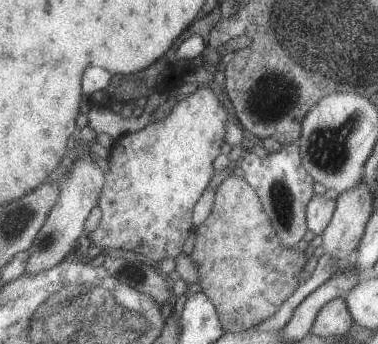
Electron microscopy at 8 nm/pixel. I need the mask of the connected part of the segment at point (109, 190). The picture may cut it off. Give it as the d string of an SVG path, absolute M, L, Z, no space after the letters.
M201 86L188 96L181 97L161 125L146 125L136 132L124 133L114 140L109 149L109 169L104 172L105 181L98 205L102 218L98 227L88 233L91 243L105 249L134 251L160 263L165 257L176 258L192 232L193 207L207 189L215 174L213 162L222 153L225 143L225 120L229 118L221 99Z

